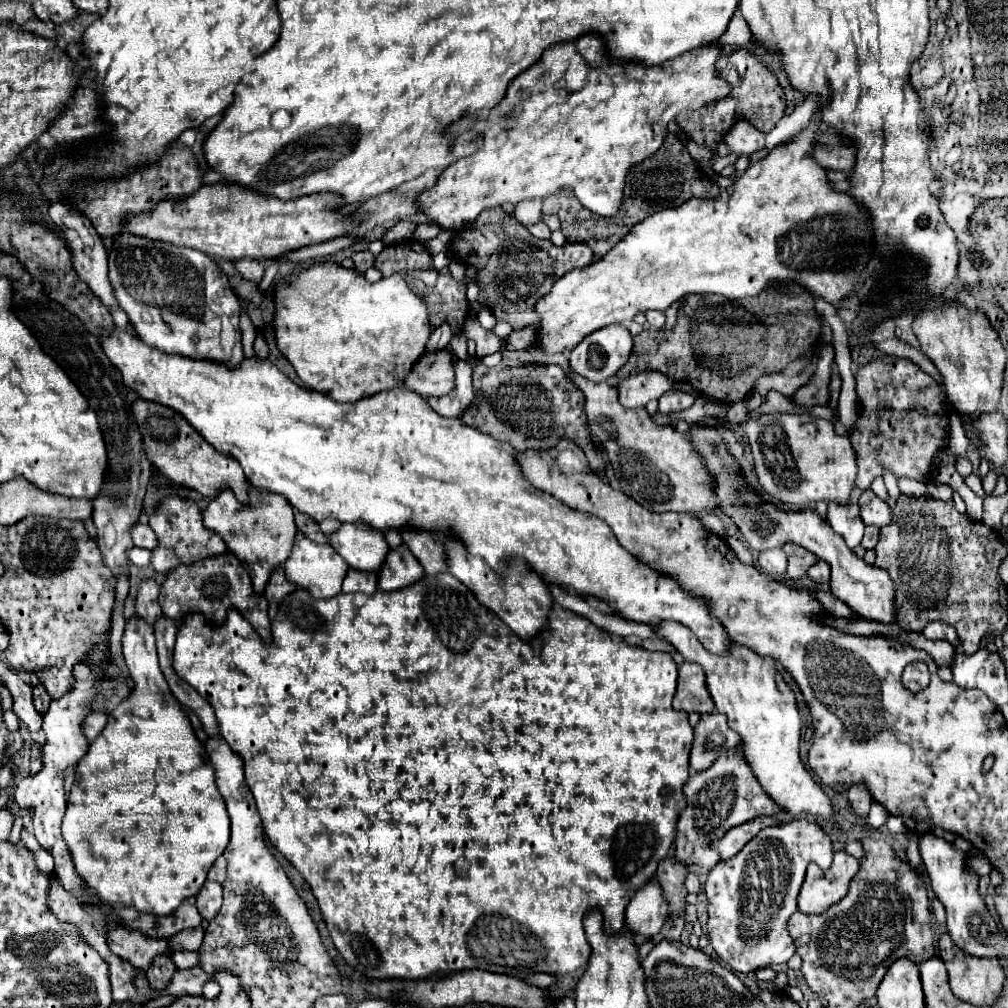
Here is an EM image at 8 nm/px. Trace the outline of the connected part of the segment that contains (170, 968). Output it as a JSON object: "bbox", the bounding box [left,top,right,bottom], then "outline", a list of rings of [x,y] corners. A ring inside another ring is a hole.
{"bbox":[147,955,175,989],"outline":[[[159,955],[151,961],[149,969],[147,969],[147,979],[151,983],[153,989],[165,989],[175,973],[175,963],[171,961],[169,955]]]}

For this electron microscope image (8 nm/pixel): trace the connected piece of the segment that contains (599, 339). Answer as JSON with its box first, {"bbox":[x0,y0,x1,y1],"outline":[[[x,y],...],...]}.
{"bbox":[571,325,633,381],"outline":[[[609,325],[587,335],[571,353],[571,369],[589,381],[609,381],[627,363],[633,337],[623,325]]]}

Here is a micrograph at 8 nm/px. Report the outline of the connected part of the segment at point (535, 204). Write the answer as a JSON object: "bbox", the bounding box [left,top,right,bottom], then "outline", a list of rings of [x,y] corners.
{"bbox":[515,199,543,227],"outline":[[[535,199],[535,201],[521,201],[519,205],[515,205],[515,219],[523,225],[523,227],[531,227],[539,221],[539,211],[541,211],[541,203],[543,199]]]}

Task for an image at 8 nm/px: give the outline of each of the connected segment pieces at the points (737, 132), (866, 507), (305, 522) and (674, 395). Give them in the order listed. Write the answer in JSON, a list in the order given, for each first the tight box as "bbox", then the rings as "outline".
[{"bbox":[717,119,765,155],"outline":[[[739,119],[731,131],[723,137],[723,141],[717,145],[719,155],[751,155],[753,151],[759,151],[765,147],[765,135],[751,127],[745,119]]]},{"bbox":[859,489,893,527],"outline":[[[867,489],[867,491],[861,493],[861,497],[859,497],[859,509],[861,509],[861,519],[863,519],[865,525],[885,527],[893,519],[889,505],[885,501],[881,501],[871,489]]]},{"bbox":[295,513,329,545],"outline":[[[295,513],[295,523],[297,523],[297,529],[299,529],[305,537],[309,537],[311,541],[317,541],[317,543],[321,543],[321,545],[329,545],[327,537],[321,533],[317,521],[311,521],[311,519],[309,519],[307,515],[303,515],[303,513]]]},{"bbox":[659,391,693,411],"outline":[[[667,391],[659,399],[659,411],[683,411],[693,405],[693,397],[681,391]]]}]

